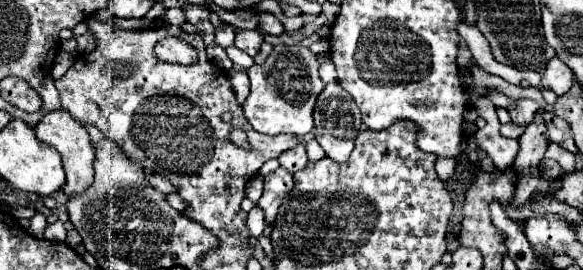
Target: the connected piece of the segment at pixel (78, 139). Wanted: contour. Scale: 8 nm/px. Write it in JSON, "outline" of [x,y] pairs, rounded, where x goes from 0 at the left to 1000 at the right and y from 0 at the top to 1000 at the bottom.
{"outline":[[[98,407],[94,422],[81,422],[74,437],[74,452],[67,452],[60,489],[63,489],[63,511],[70,526],[77,526],[81,541],[94,548],[105,570],[108,600],[111,600],[115,674],[108,689],[108,719],[111,726],[136,726],[136,719],[142,719],[160,681],[160,652],[163,652],[163,622],[160,622],[163,556],[160,556],[160,533],[156,533],[156,511],[153,511],[149,481],[136,452],[129,452],[118,422],[108,422],[108,407]]]}

